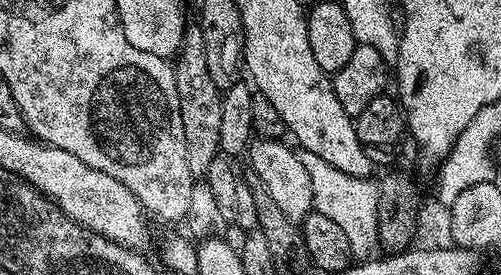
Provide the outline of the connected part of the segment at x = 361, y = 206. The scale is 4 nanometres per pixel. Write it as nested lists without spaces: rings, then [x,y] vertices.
[[[300,150],[299,155],[307,174],[310,175],[310,188],[314,188],[312,204],[315,213],[330,216],[330,220],[334,220],[334,224],[338,224],[338,228],[346,232],[346,240],[350,240],[353,259],[371,259],[378,250],[377,183],[371,177],[359,178],[348,176],[346,172],[338,172],[334,164],[326,164],[322,156],[314,156],[314,152],[309,150]]]

